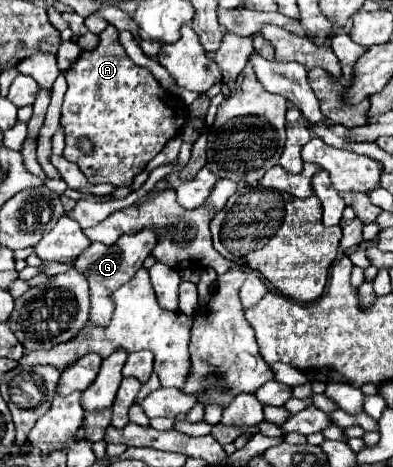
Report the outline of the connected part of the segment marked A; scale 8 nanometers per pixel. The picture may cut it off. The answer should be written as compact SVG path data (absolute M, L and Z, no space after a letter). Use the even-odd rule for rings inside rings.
M109 25L99 37L101 37L99 47L93 49L93 51L83 51L81 57L75 61L75 65L65 73L65 77L67 77L67 93L65 93L61 111L61 125L63 129L65 129L65 159L77 163L79 169L83 171L83 175L85 175L87 179L91 179L93 185L95 185L95 183L111 183L111 185L115 185L115 187L121 187L121 185L127 185L127 187L129 187L129 185L133 183L133 177L135 177L139 171L145 169L145 165L165 147L165 143L167 143L173 135L177 135L179 129L183 129L183 125L185 125L185 121L187 121L187 115L185 115L185 119L183 119L183 101L181 101L177 95L173 95L173 99L171 99L171 95L155 81L155 77L151 75L151 71L135 65L135 63L127 57L127 53L123 51L123 45L119 43L119 33L117 33L115 27ZM81 137L87 137L87 139L91 141L93 149L91 149L89 153L79 151L79 139L81 139Z

